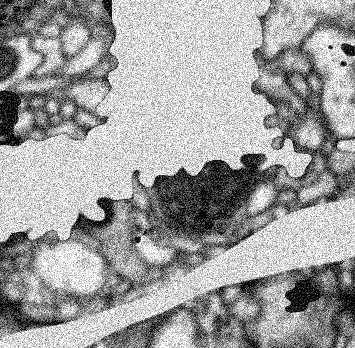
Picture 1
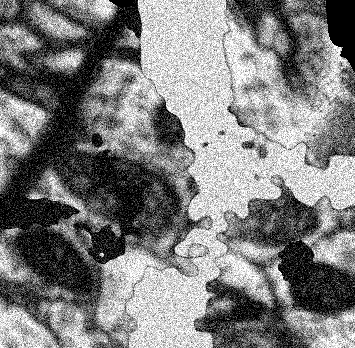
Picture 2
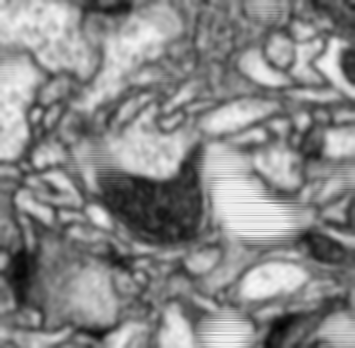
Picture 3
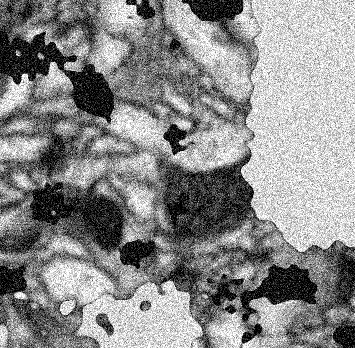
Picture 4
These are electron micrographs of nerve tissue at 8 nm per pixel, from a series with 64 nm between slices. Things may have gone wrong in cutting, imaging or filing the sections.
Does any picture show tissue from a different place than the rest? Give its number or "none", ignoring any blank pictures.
2

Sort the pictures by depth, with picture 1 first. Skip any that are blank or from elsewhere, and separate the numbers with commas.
1, 3, 4

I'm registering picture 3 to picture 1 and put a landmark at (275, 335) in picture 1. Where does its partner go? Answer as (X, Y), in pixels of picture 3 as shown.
(102, 311)

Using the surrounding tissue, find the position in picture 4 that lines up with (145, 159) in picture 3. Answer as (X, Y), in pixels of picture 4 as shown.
(214, 153)

